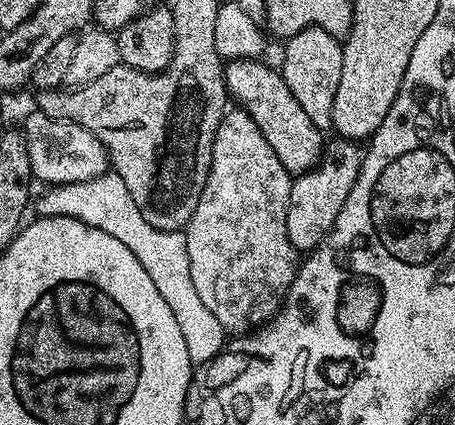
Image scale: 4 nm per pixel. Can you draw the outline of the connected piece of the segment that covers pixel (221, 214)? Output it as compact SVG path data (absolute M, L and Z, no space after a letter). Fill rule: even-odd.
M241 109L227 110L226 114L222 116L218 132L214 138L212 165L206 178L206 187L202 190L200 201L184 228L187 239L188 259L191 261L192 282L196 287L196 293L200 295L200 300L203 301L207 312L212 313L217 321L220 321L225 334L230 337L246 335L250 331L255 331L257 327L261 327L262 324L267 323L274 317L274 314L282 308L282 302L285 301L288 289L292 285L294 275L298 272L300 266L299 252L295 251L294 246L288 241L288 233L286 232L286 200L290 198L292 176L289 171L284 169L284 165L280 162L269 161L270 163L262 163L262 151L264 155L262 134L256 125L256 121L252 121L252 117ZM253 187L270 187L270 191L250 191Z

